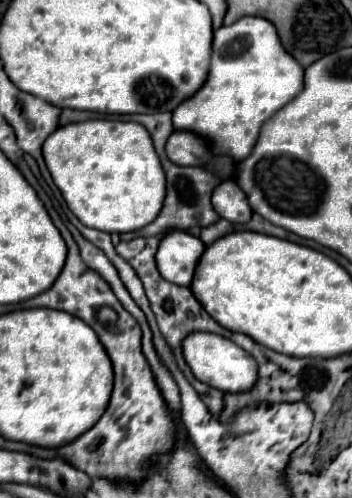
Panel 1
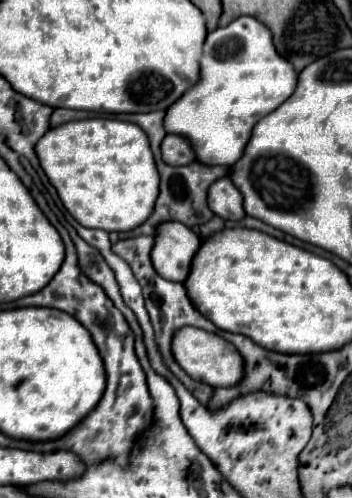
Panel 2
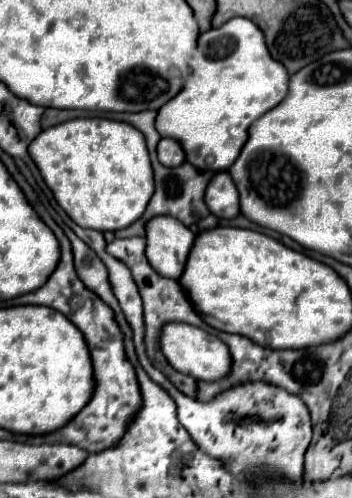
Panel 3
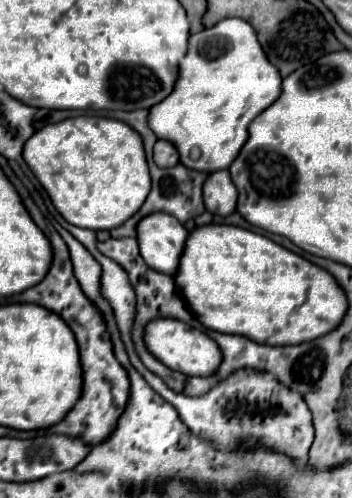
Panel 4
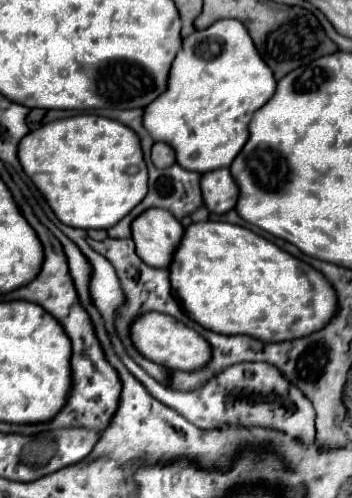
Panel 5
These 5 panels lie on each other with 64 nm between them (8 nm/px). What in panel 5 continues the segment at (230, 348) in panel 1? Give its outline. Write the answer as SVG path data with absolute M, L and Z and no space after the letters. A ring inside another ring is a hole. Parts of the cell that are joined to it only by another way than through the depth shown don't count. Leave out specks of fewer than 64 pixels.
M148 312L148 316L140 316L140 320L132 324L132 340L140 354L170 370L196 372L212 360L212 348L202 334L180 320L174 320L172 316L160 316L160 312Z

